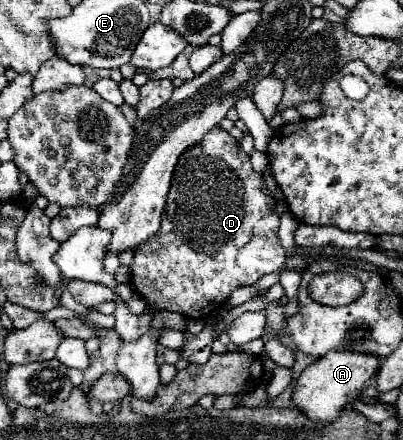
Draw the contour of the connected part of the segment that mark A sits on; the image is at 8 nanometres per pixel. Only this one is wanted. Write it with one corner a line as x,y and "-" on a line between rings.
333,350
327,356
319,358
315,364
307,366
299,380
295,382
293,392
293,404
307,414
307,418
313,420
335,420
339,412
357,398
357,394
367,386
367,382
373,380
381,366
381,358
375,358
373,354
355,354
349,350

